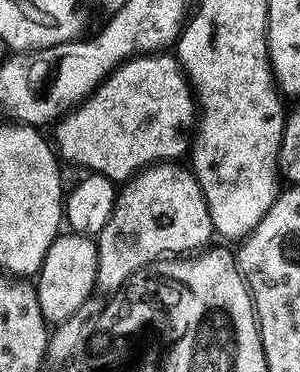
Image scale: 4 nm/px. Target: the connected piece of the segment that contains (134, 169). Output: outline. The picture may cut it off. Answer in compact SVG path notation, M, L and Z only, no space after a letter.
M145 54L143 56L134 56L131 60L125 60L119 64L111 74L100 83L95 92L91 92L89 96L81 100L71 112L67 113L55 125L56 140L54 139L55 147L58 149L58 156L61 161L69 160L72 164L77 164L80 168L88 168L89 173L104 176L107 180L113 182L127 182L132 177L139 175L140 172L152 167L153 165L162 164L165 162L180 162L180 160L189 155L190 152L190 136L188 140L188 131L195 129L198 124L198 100L194 95L194 88L190 83L188 76L181 67L179 60L172 54Z

